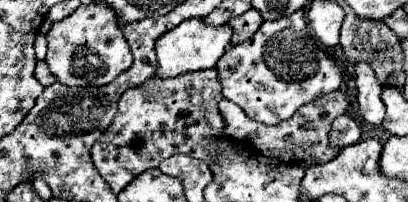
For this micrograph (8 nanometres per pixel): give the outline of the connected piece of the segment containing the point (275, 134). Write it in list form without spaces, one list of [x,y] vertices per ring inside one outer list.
[[[340,90],[330,92],[310,104],[298,108],[298,112],[294,112],[292,118],[288,118],[276,126],[264,126],[264,124],[250,120],[246,114],[242,114],[240,106],[236,106],[234,102],[230,102],[226,98],[222,98],[222,102],[218,102],[218,108],[220,108],[222,120],[224,120],[224,134],[226,136],[236,138],[236,140],[248,138],[260,154],[264,154],[268,158],[276,158],[276,160],[290,164],[290,166],[306,168],[312,164],[328,162],[330,158],[334,158],[338,154],[338,150],[328,146],[328,132],[330,132],[330,124],[334,122],[334,118],[338,118],[346,112],[348,100],[344,98],[344,94]]]

